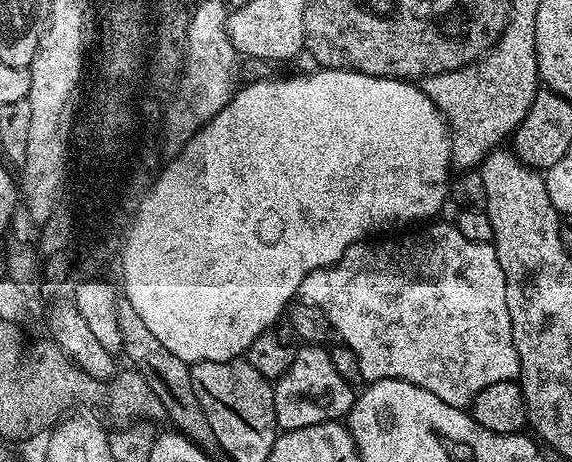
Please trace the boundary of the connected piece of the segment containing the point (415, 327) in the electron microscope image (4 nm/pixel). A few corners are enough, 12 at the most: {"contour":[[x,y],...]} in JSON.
{"contour":[[438,222],[309,272],[368,383],[518,379],[490,242]]}

